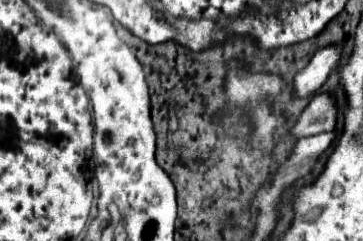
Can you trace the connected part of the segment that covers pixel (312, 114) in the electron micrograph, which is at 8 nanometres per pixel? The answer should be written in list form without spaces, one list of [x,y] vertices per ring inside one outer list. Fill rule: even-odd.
[[[318,93],[310,99],[308,107],[302,111],[292,133],[300,139],[300,137],[318,135],[324,131],[334,131],[336,113],[338,113],[338,107],[334,97],[330,93]]]

